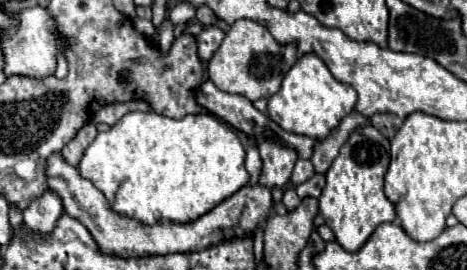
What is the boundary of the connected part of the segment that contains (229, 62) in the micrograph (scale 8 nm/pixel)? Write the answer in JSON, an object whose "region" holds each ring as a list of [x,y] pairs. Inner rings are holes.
{"region":[[[241,19],[231,25],[229,33],[225,33],[221,47],[213,53],[207,65],[207,75],[219,89],[227,93],[243,95],[249,101],[257,101],[261,97],[269,99],[279,91],[283,77],[295,65],[295,61],[297,61],[295,45],[277,45],[277,41],[273,39],[267,27],[255,21]],[[279,75],[281,75],[281,81],[279,81]]]}

